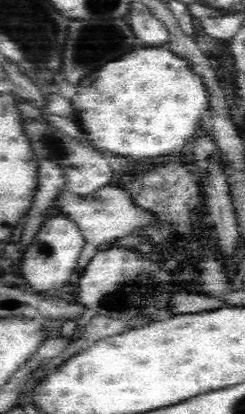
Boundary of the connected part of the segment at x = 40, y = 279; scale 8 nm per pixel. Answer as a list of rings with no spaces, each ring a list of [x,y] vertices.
[[[58,214],[44,222],[31,241],[20,259],[22,267],[17,272],[34,287],[34,290],[46,291],[52,287],[63,286],[73,279],[78,259],[85,246],[82,230],[74,221],[71,221],[66,214]]]

